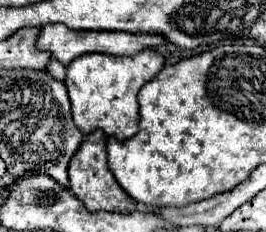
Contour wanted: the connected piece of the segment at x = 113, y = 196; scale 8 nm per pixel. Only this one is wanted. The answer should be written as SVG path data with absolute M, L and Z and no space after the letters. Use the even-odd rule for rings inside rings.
M95 130L93 134L87 134L77 152L73 154L69 162L69 190L85 204L89 212L119 212L119 214L129 214L135 210L135 202L121 190L113 174L107 170L107 152L105 152L105 132Z

